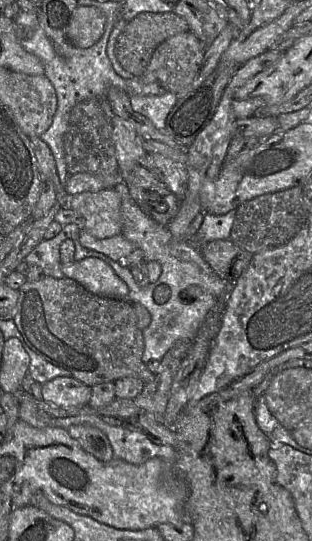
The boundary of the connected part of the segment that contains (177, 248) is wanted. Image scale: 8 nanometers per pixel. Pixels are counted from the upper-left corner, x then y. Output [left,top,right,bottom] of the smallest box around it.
[24,192,230,365]

